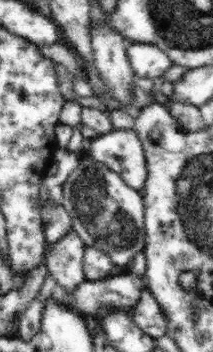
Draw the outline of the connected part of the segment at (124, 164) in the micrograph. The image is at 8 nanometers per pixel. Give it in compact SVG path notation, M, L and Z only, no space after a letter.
M114 129L105 134L99 134L98 137L90 139L90 147L85 154L91 155L95 162L101 163L105 168L118 172L131 188L143 190L148 170L143 143L135 133L135 129Z

